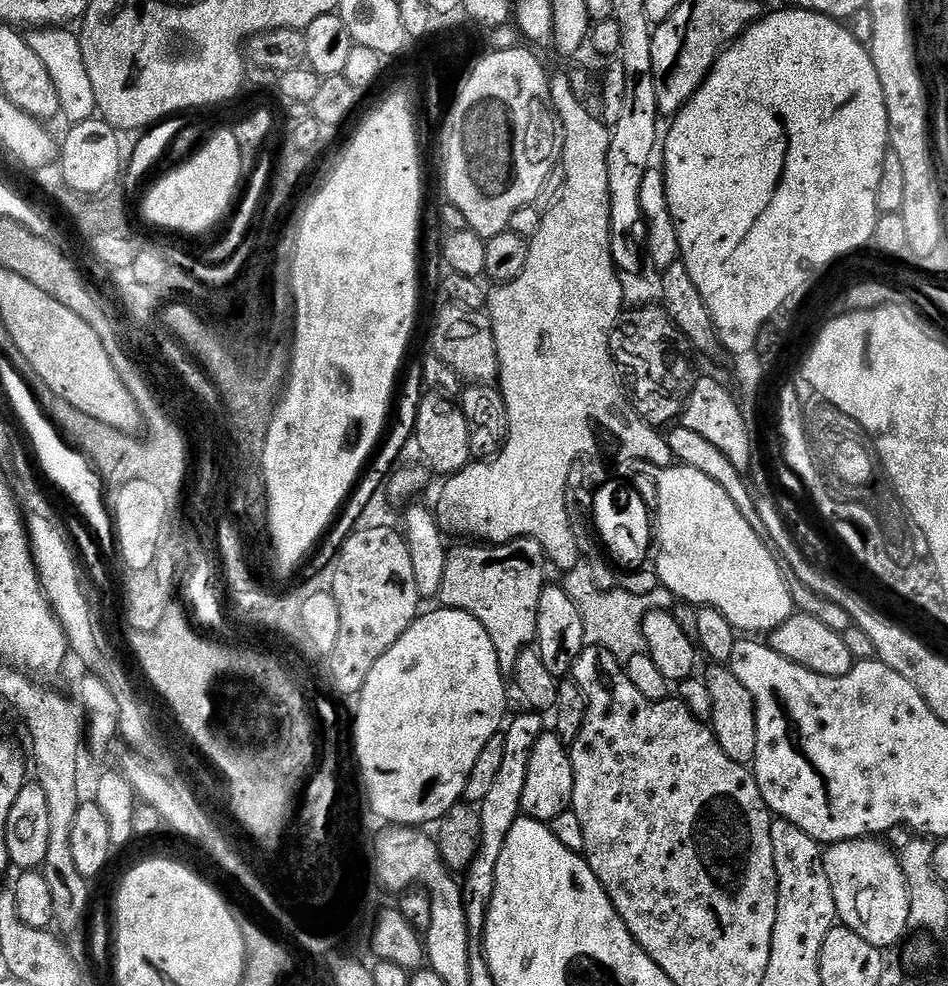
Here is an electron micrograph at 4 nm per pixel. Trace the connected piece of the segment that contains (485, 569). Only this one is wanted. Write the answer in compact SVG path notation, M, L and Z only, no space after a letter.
M528 536L505 544L461 544L464 544L461 548L448 552L438 589L439 603L478 618L486 634L490 634L490 642L494 642L501 672L511 674L514 662L518 662L518 654L522 654L522 650L536 639L538 602L546 587L544 551L537 540Z

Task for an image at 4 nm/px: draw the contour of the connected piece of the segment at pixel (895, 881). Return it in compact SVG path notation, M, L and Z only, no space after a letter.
M880 838L863 840L839 840L837 844L827 845L823 853L824 868L858 868L860 874L866 876L866 888L876 890L860 890L866 904L858 904L858 908L836 908L839 923L845 928L854 930L858 938L866 938L870 946L881 950L889 950L909 931L910 890L906 886L906 874L902 874L902 866L897 853L888 847Z

